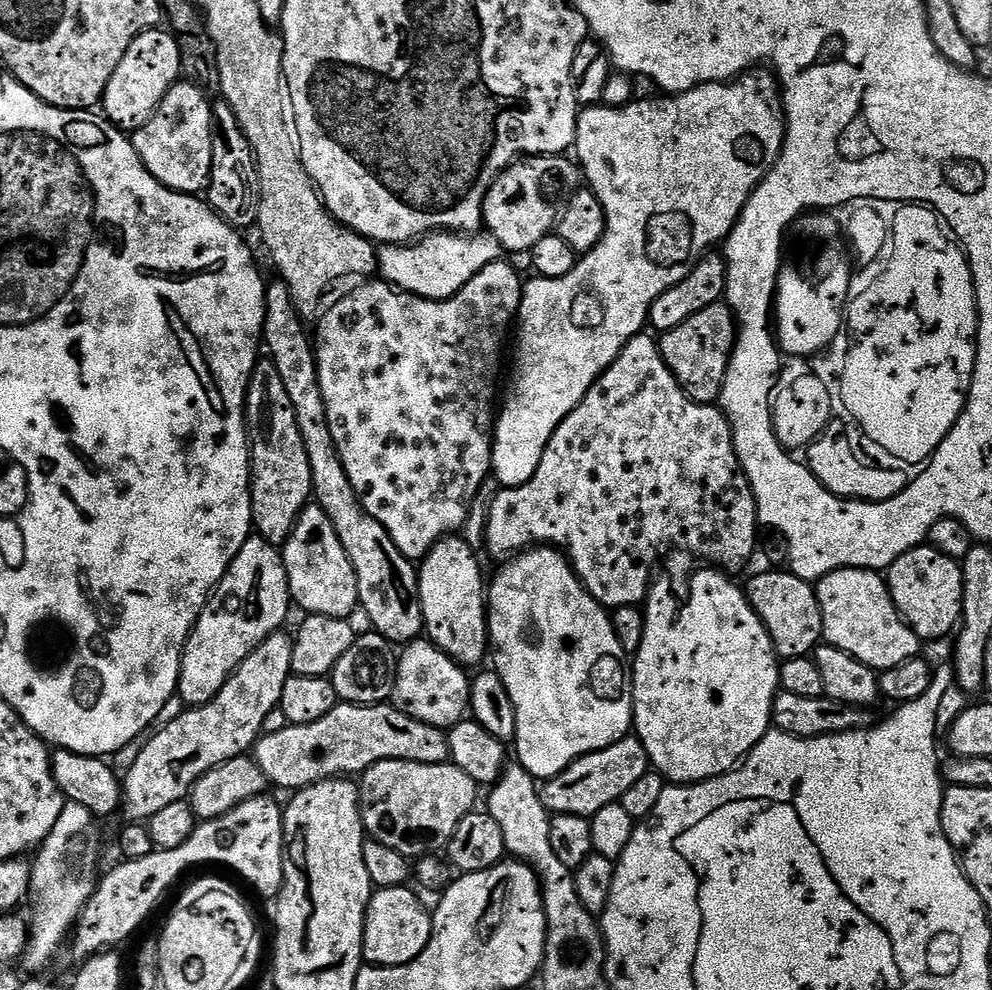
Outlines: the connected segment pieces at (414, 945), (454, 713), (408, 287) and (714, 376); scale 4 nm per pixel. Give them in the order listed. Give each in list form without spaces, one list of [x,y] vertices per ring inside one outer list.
[[[411,887],[402,888],[378,888],[373,891],[372,901],[366,910],[366,922],[364,923],[364,958],[369,965],[377,968],[393,968],[414,962],[432,937],[432,917],[429,909],[424,909],[424,904],[411,892]]]
[[[427,638],[413,640],[399,653],[396,687],[390,697],[391,703],[402,714],[418,718],[435,728],[451,730],[465,719],[469,711],[468,694],[470,676],[465,669]]]
[[[437,230],[411,244],[389,244],[378,252],[378,272],[401,292],[415,292],[427,300],[449,300],[486,266],[501,259],[500,243],[490,234],[453,234]]]
[[[721,302],[706,306],[706,310],[698,310],[694,318],[686,318],[682,326],[674,326],[674,330],[659,337],[660,353],[666,366],[680,383],[681,390],[696,404],[715,405],[719,401],[737,331],[738,325],[732,309],[727,303]]]

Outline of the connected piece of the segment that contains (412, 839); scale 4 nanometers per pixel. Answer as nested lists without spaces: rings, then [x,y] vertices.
[[[379,760],[358,780],[360,817],[371,839],[409,858],[440,854],[454,838],[458,822],[477,807],[478,785],[454,763],[423,764],[409,760]]]

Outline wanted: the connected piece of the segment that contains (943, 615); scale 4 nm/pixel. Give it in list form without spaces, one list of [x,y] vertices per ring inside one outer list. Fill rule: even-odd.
[[[931,546],[912,548],[887,568],[886,583],[894,606],[921,641],[940,640],[952,627],[955,629],[961,623],[964,611],[964,570],[961,561],[951,560]]]

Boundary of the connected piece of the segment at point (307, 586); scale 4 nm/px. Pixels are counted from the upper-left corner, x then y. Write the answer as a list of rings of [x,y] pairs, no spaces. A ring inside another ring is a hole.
[[[309,506],[304,509],[304,512],[298,518],[298,522],[294,526],[294,530],[290,534],[290,538],[287,542],[282,545],[282,555],[284,557],[284,565],[286,566],[286,574],[288,575],[288,595],[300,608],[305,608],[303,611],[305,613],[311,614],[313,616],[329,616],[330,618],[348,618],[353,614],[352,611],[357,611],[360,595],[358,594],[358,578],[356,577],[356,571],[354,566],[350,562],[350,558],[346,554],[346,550],[342,546],[342,542],[338,538],[338,530],[334,530],[334,522],[330,522],[330,518],[326,513],[319,508],[319,506]]]

